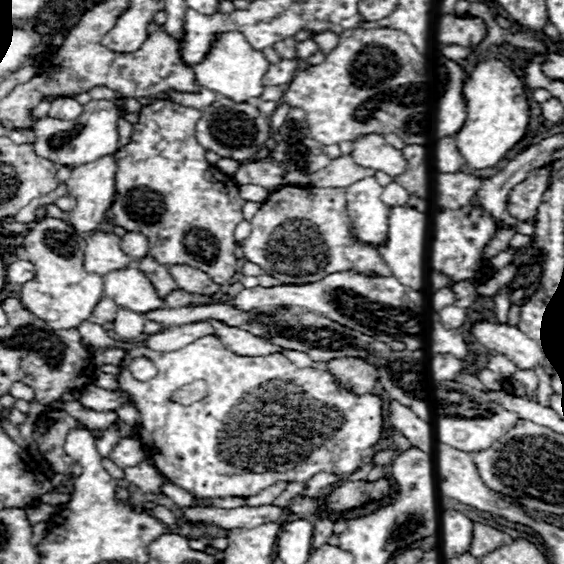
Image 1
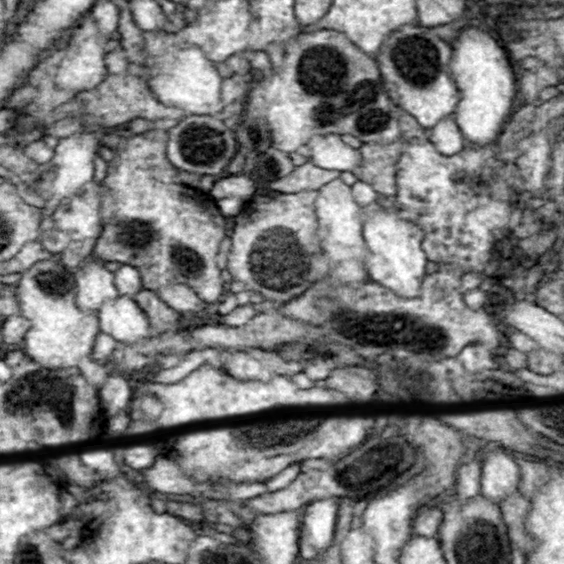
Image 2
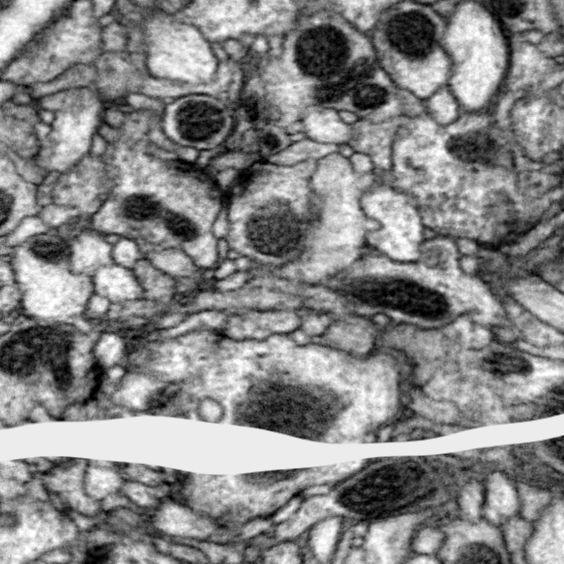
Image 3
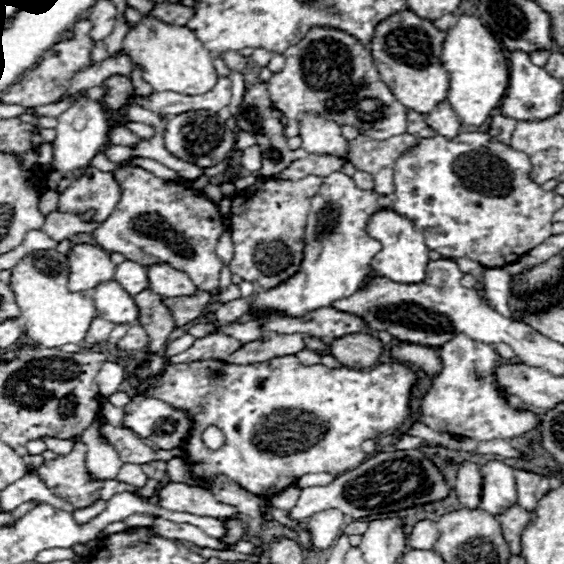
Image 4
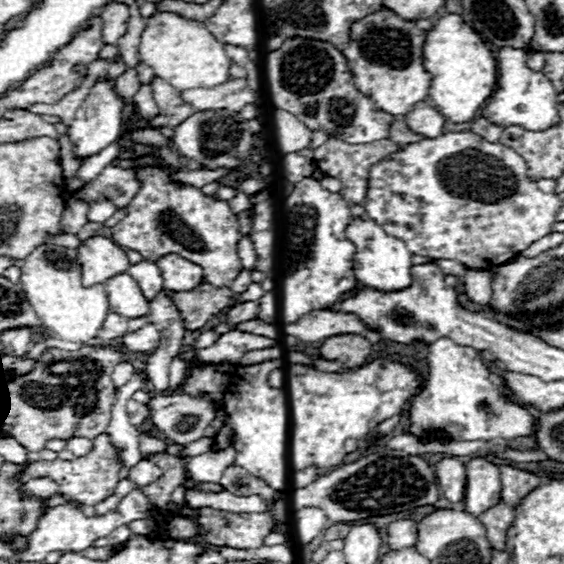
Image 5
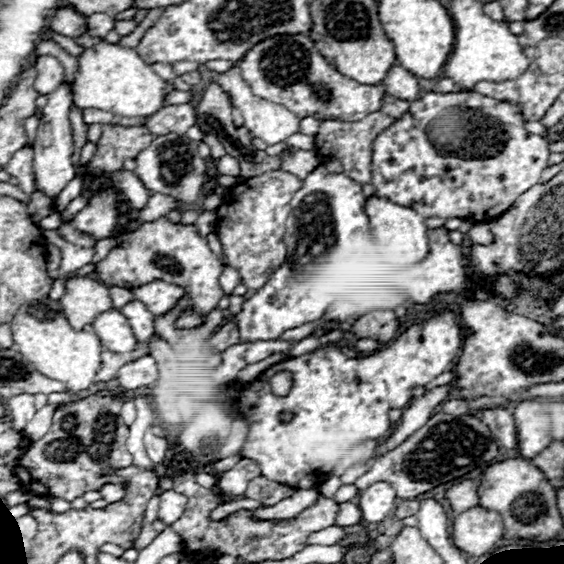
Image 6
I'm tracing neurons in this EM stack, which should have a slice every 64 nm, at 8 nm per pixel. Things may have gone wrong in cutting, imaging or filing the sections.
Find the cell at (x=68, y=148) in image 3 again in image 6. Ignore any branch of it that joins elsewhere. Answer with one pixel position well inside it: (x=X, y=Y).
(x=52, y=166)

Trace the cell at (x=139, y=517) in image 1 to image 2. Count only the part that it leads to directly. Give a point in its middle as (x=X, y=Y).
(x=129, y=533)

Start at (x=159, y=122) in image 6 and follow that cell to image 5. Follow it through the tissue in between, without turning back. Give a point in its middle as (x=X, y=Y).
(x=234, y=94)

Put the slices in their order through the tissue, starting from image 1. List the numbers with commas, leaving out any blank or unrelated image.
1, 2, 3, 4, 5, 6

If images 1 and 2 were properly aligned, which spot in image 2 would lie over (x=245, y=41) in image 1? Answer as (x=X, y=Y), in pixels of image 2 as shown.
(x=201, y=58)

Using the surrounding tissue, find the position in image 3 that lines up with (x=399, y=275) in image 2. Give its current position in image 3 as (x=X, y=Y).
(x=395, y=239)

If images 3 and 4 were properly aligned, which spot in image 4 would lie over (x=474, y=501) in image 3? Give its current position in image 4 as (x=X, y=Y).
(x=473, y=494)

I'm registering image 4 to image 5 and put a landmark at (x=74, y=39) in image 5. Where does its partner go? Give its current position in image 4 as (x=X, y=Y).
(x=60, y=41)

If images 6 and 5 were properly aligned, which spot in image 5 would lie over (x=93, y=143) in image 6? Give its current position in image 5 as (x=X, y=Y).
(x=142, y=103)

